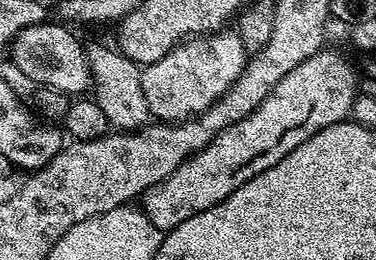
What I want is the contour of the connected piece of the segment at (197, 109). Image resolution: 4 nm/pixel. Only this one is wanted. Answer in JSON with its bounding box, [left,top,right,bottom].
[141,30,249,122]

